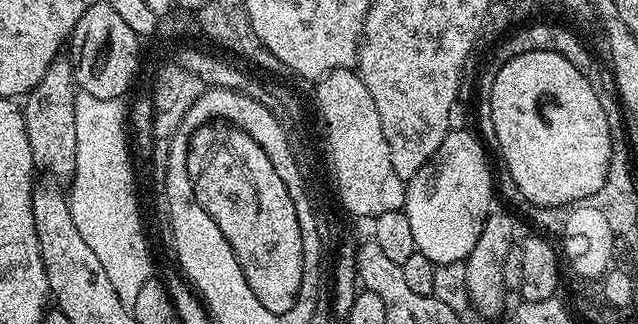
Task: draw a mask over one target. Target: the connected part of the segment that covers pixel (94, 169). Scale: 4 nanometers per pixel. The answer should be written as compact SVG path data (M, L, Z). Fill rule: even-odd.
M84 92L78 93L75 100L75 172L71 179L73 187L68 188L67 197L71 220L75 220L75 228L79 228L79 236L83 236L83 241L91 248L91 252L95 252L99 264L103 264L112 286L115 287L115 296L119 296L121 302L132 304L135 300L135 295L143 289L143 284L147 284L147 280L154 277L155 270L153 270L153 258L149 255L149 242L145 239L144 228L141 227L141 210L137 207L137 186L133 183L133 162L129 159L129 146L125 143L125 104L119 98L100 98Z

